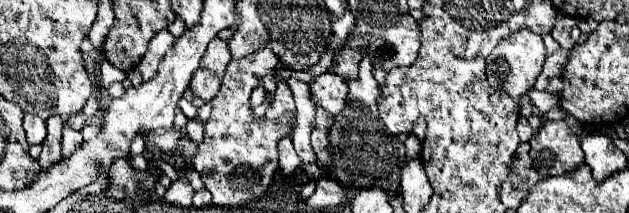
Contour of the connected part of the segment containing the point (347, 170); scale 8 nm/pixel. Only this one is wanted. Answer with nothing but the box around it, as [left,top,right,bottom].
[330,50,406,196]

